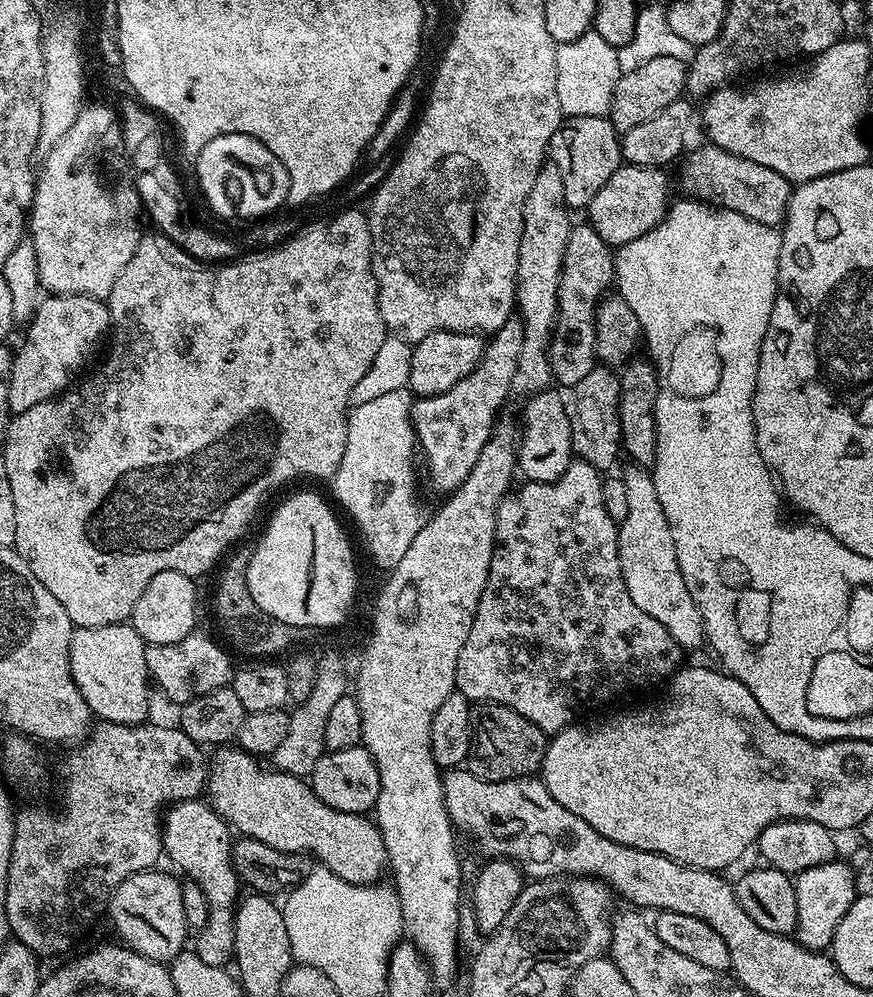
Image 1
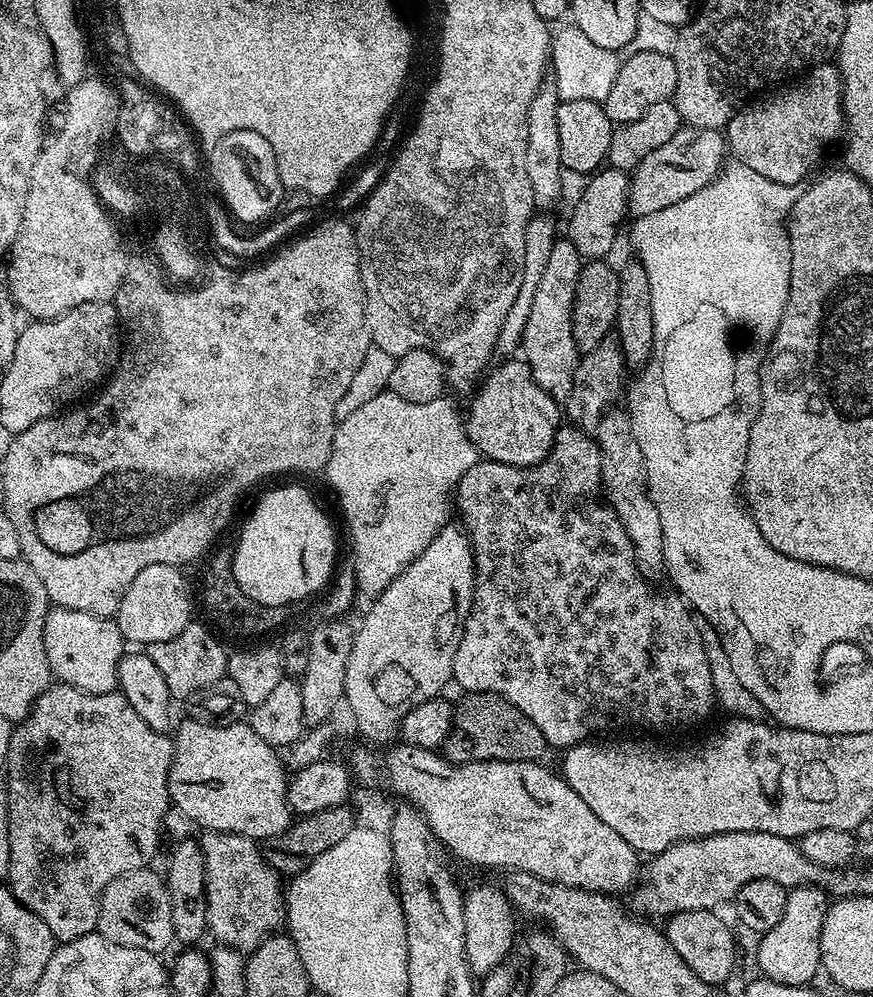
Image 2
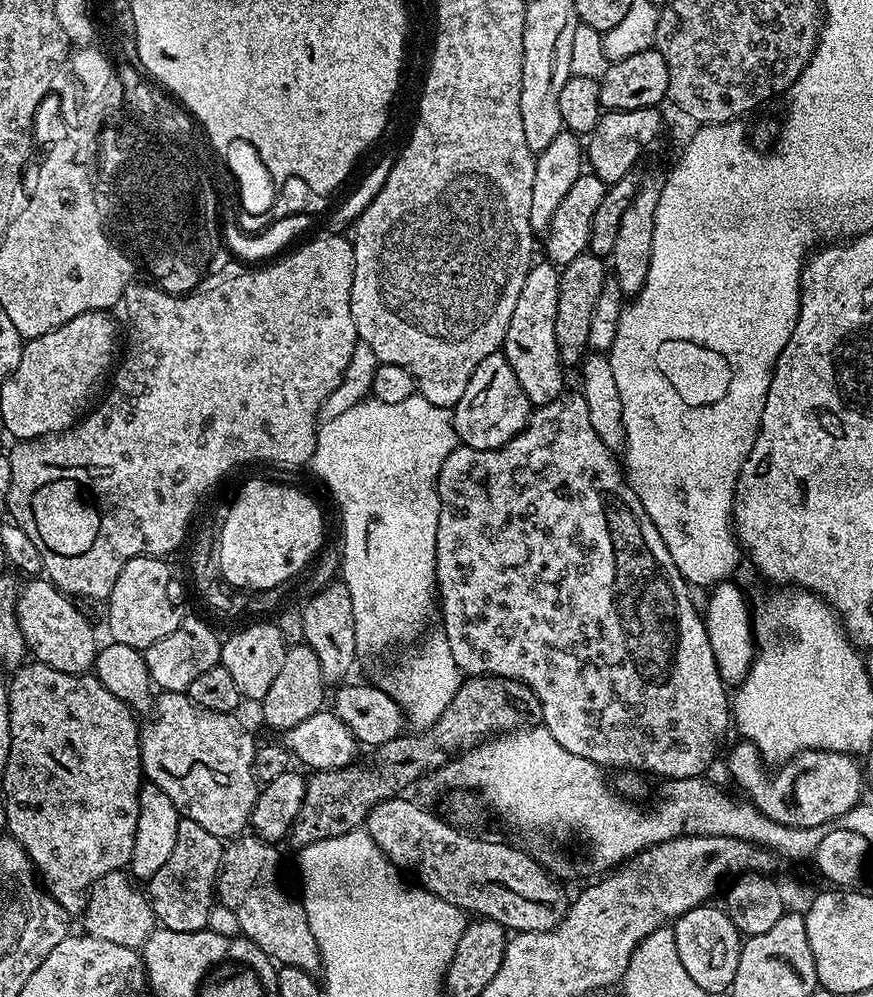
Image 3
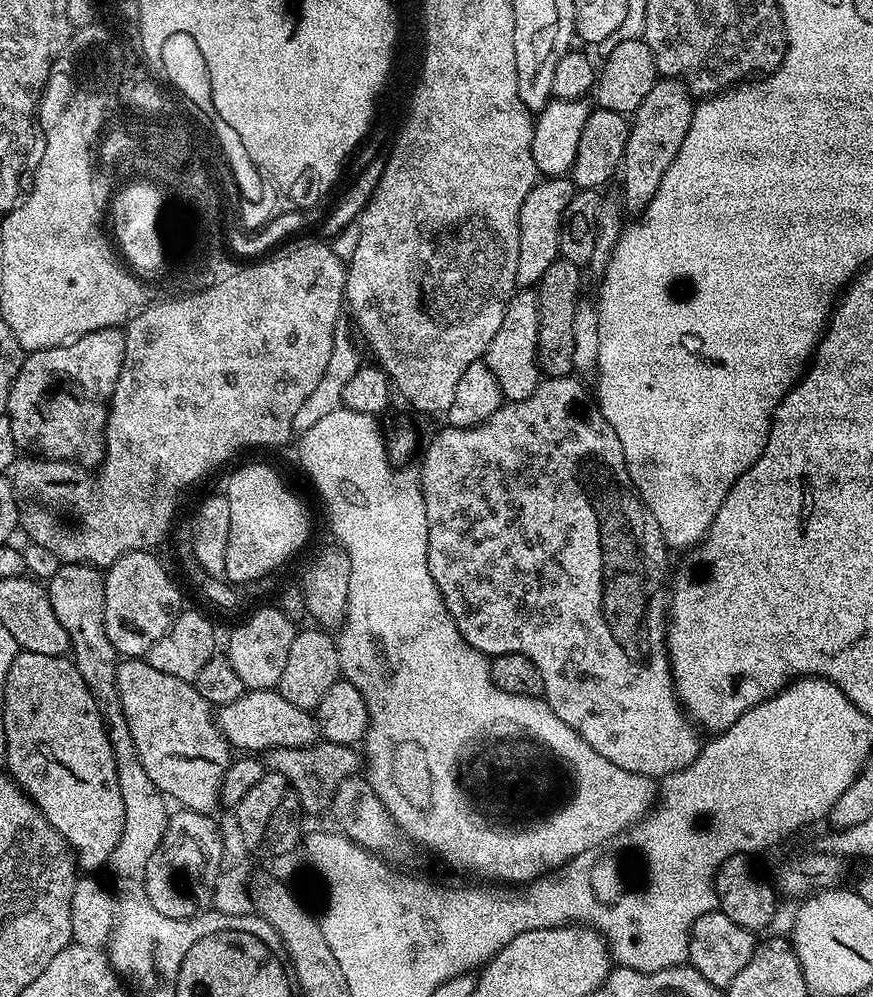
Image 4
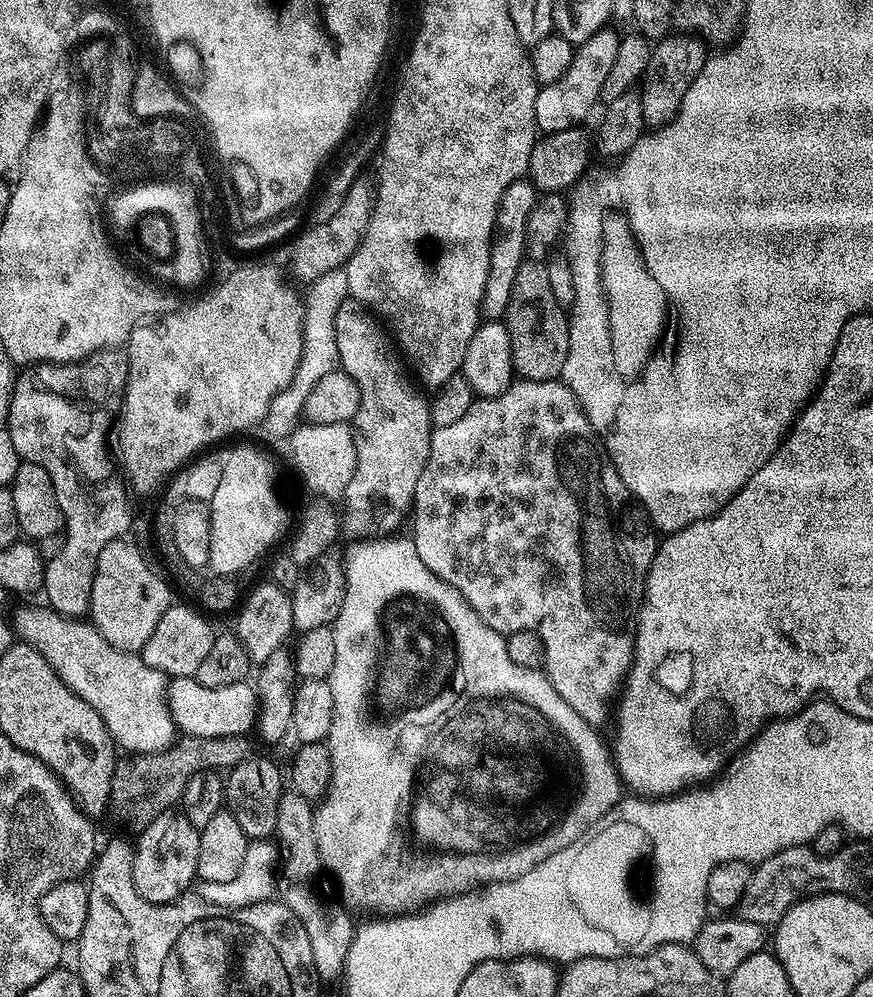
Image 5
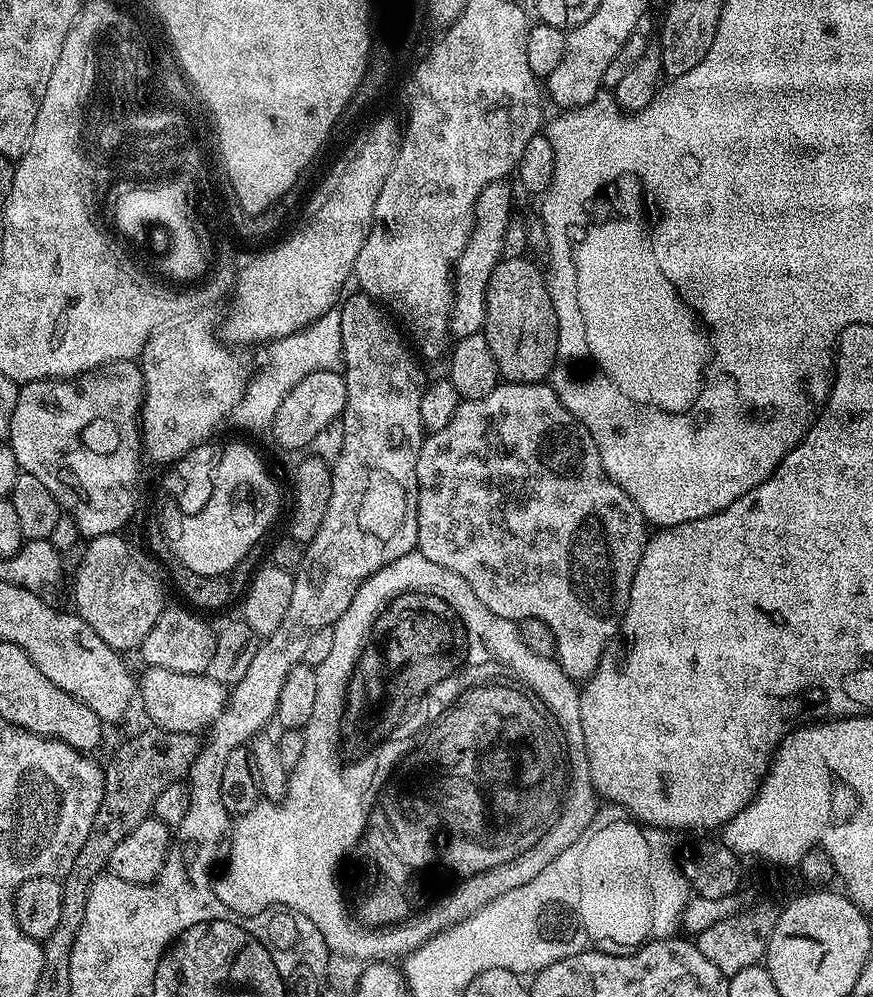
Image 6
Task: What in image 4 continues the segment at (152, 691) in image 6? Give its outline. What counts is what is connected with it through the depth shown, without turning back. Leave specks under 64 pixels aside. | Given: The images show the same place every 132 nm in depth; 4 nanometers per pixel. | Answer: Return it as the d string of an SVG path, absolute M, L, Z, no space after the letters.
M257 688L246 690L238 702L222 705L215 713L220 733L228 739L233 749L244 754L262 754L266 749L278 746L306 746L318 740L316 717L311 711L286 702L279 690Z

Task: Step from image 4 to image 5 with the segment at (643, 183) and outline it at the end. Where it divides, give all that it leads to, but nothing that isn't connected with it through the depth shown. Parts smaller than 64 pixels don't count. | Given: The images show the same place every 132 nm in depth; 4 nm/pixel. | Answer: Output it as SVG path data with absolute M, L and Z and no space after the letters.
M687 34L665 37L652 48L652 57L644 71L644 78L638 85L642 114L649 129L660 129L676 117L682 106L682 98L686 98L686 90L690 90L690 82L698 78L705 59L704 42Z

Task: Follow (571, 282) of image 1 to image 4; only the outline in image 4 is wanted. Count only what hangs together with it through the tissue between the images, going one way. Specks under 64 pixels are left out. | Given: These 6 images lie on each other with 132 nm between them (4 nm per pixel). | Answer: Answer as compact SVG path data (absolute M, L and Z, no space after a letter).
M532 290L513 292L502 318L502 326L498 326L498 334L494 334L494 342L490 342L486 353L487 366L498 378L498 386L505 401L530 398L530 394L534 394L534 390L540 385L542 369L538 355L539 325L537 293Z

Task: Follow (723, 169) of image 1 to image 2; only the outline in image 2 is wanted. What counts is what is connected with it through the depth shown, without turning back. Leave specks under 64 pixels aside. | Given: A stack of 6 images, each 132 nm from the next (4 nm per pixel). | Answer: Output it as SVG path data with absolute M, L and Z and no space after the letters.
M682 126L674 138L669 138L664 145L658 146L638 166L632 169L628 181L627 215L633 221L646 218L646 214L658 214L690 194L698 194L702 186L712 183L725 167L726 140L719 128L690 128Z

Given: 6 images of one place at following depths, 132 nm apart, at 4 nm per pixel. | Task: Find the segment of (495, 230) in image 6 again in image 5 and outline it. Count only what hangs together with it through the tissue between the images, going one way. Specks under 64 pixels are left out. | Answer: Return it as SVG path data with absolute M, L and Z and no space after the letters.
M521 178L509 186L500 204L498 231L492 242L491 272L487 278L482 316L484 320L500 320L507 313L508 303L514 290L514 280L523 266L528 251L526 224L538 203L538 189L531 179Z

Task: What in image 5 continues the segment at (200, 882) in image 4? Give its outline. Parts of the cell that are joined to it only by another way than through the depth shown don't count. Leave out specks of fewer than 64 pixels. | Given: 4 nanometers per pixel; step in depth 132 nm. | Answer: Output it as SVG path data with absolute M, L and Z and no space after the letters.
M169 810L158 814L139 833L134 847L134 886L142 898L151 904L171 904L183 897L192 883L195 885L202 859L202 832L195 828L183 811Z

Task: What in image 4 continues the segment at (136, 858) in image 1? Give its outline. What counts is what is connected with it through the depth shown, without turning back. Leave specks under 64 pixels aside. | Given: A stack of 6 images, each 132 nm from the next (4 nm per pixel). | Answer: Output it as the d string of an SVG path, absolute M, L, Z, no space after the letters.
M23 650L17 651L14 662L10 662L10 674L6 674L6 686L2 690L4 696L4 756L8 759L8 768L6 768L7 775L11 776L24 793L31 798L38 806L38 810L42 810L42 814L50 822L50 826L54 826L54 830L58 830L58 834L62 834L62 838L68 843L69 848L75 850L74 855L78 861L79 867L84 868L85 873L92 874L95 868L100 868L109 863L112 858L112 851L114 846L118 846L118 838L122 838L122 826L124 825L124 807L122 806L122 790L118 790L118 770L116 769L116 759L114 758L114 750L110 750L110 738L106 734L106 726L102 722L102 714L98 714L98 705L94 703L94 698L90 694L90 690L86 687L86 682L82 682L82 674L78 674L75 664L72 663L68 656L51 656L50 654L34 654L33 652L25 652Z

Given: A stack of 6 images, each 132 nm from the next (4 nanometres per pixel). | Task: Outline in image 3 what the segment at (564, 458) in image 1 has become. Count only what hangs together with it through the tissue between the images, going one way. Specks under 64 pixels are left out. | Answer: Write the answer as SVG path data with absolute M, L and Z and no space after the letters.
M503 351L490 354L490 358L482 358L482 362L478 362L478 370L470 374L466 391L452 409L456 439L463 447L479 452L494 452L506 446L506 442L514 439L528 425L533 407L526 398L526 390L522 390L522 385L518 383L514 370L510 370L510 362L506 362Z

